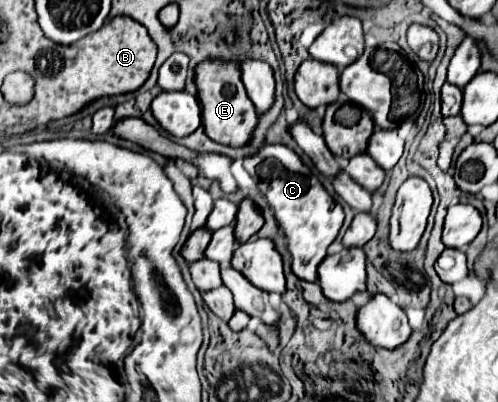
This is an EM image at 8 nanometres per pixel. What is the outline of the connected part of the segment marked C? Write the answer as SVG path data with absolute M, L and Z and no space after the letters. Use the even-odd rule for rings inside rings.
M286 145L262 147L258 155L244 159L244 169L266 195L270 207L274 207L274 215L288 239L288 249L292 253L292 271L304 281L316 281L318 265L326 257L328 245L336 239L342 227L342 205L328 195L318 177L302 163L298 153Z

